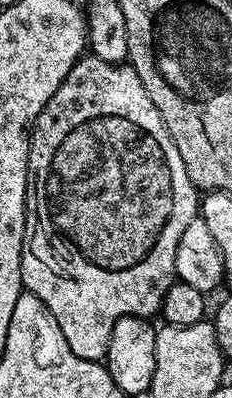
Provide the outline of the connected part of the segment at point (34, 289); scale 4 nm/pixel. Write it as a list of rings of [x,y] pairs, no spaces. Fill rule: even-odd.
[[[92,54],[82,55],[75,66],[63,78],[59,90],[43,106],[37,123],[34,124],[29,138],[29,177],[27,178],[27,198],[25,199],[25,237],[23,238],[23,262],[21,263],[21,282],[24,291],[35,294],[47,310],[59,322],[59,330],[63,330],[63,338],[67,338],[67,346],[71,346],[79,358],[104,361],[105,351],[111,338],[111,330],[115,322],[124,316],[143,316],[153,318],[161,311],[161,303],[167,290],[177,280],[175,270],[175,250],[179,250],[179,238],[183,238],[183,230],[191,226],[191,222],[199,216],[199,190],[187,178],[187,166],[183,166],[183,158],[179,158],[179,150],[143,82],[139,82],[139,74],[128,63],[112,64],[103,62]]]

